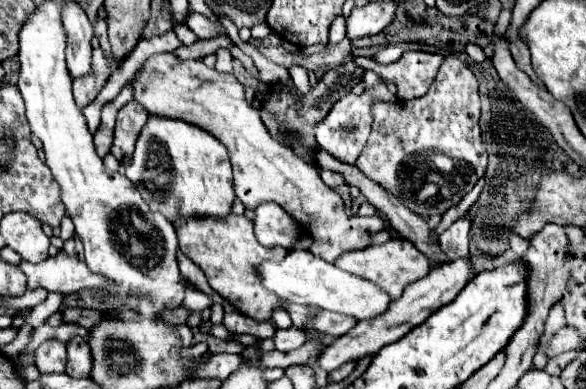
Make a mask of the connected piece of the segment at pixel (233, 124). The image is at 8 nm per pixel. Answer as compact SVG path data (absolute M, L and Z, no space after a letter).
M163 52L163 54L151 56L143 64L143 68L139 70L139 80L133 84L133 92L135 92L135 100L149 114L161 114L173 120L187 120L189 124L195 124L205 132L209 132L211 136L215 136L229 152L235 196L243 202L243 206L251 210L255 210L263 202L277 202L279 206L283 206L301 226L305 226L307 234L313 238L315 244L311 244L309 250L315 256L327 262L335 262L345 252L367 248L371 244L371 234L383 230L383 220L379 216L367 216L367 218L347 216L341 196L333 188L327 188L327 184L323 184L323 180L319 178L319 172L313 166L299 160L291 152L291 148L283 148L277 140L271 138L271 134L261 122L259 110L251 108L251 104L245 100L243 86L235 80L235 76L221 74L213 68L207 68L203 60L179 60L171 52Z

